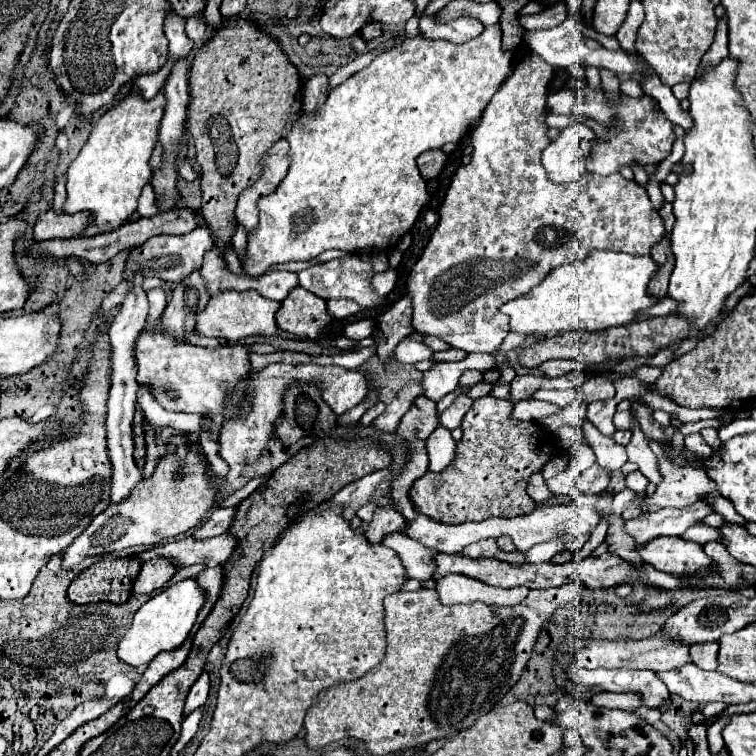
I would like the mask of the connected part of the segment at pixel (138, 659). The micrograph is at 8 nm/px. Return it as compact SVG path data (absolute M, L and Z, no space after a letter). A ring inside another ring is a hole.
M195 577L183 579L181 583L175 583L175 585L167 587L165 591L157 593L135 613L131 629L127 631L127 635L121 639L121 643L117 647L119 659L133 667L145 667L161 651L169 651L169 649L175 649L177 645L181 645L185 641L185 637L189 635L189 631L197 619L197 613L201 611L205 601L207 601L207 593L205 593L205 589L199 587Z

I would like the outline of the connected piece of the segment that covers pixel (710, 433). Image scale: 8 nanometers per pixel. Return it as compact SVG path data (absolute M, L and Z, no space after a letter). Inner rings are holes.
M703 429L701 431L701 435L703 435L703 439L705 439L705 443L717 453L719 449L721 449L721 439L719 439L719 433L717 433L717 429Z

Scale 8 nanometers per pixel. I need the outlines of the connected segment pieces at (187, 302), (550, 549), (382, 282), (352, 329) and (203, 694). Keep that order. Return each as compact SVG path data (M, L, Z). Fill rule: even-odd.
M199 271L191 273L173 289L169 305L161 315L161 329L175 341L185 343L185 335L197 333L197 315L205 309L207 301L209 295L205 293L205 283L201 281Z
M557 539L557 541L549 541L549 543L539 543L533 549L529 549L527 553L523 553L523 555L525 555L525 559L529 563L541 563L541 561L549 561L559 551L563 551L563 545Z
M387 269L383 273L375 273L373 279L371 279L371 287L373 291L379 295L379 297L385 297L393 291L395 287L395 281L397 281L397 273L393 269Z
M359 319L359 321L349 323L349 325L343 329L343 335L349 337L349 339L359 341L359 339L369 337L369 335L373 333L373 329L375 329L375 321L373 321L373 319Z
M203 671L199 675L199 679L195 681L195 685L191 687L189 695L187 695L187 703L185 703L185 715L189 715L189 711L201 707L207 699L207 693L209 693L209 673Z

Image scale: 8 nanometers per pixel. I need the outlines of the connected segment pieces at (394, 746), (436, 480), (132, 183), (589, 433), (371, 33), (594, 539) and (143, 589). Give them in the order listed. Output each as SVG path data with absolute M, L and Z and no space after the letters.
M569 583L553 589L531 589L527 599L513 607L493 607L485 603L443 605L435 589L419 589L415 593L401 591L385 597L385 657L377 667L355 681L341 681L317 695L305 717L305 739L313 749L321 749L345 737L365 741L373 755L393 755L401 749L421 747L439 737L459 733L489 713L509 689L517 683L545 621L555 609L573 601L581 583Z
M491 395L475 399L473 407L463 417L461 429L463 439L457 443L455 459L441 471L431 473L427 471L421 479L417 479L409 491L411 501L415 503L417 511L423 515L437 519L441 523L459 525L465 521L485 521L489 517L515 517L515 515L527 515L533 511L535 501L527 495L527 483L533 473L543 471L547 461L551 459L551 431L547 431L537 421L519 421L511 417L513 403L495 399Z
M131 89L125 97L121 97L121 101L117 105L107 109L93 123L93 129L91 129L87 143L83 145L79 157L69 165L69 171L67 171L67 203L63 207L67 213L89 211L95 217L95 225L89 231L85 231L87 237L99 235L105 231L113 231L121 223L125 223L131 213L135 213L137 199L153 175L153 167L151 167L149 159L153 155L155 145L159 143L159 125L161 125L163 113L165 113L165 105L167 105L165 93L157 93L153 99L143 99L141 93Z
M585 419L585 423L583 423L583 431L585 431L585 437L587 437L589 445L595 451L599 467L605 473L609 473L609 475L615 473L627 461L625 449L617 449L617 443L611 437L601 435L601 431L589 419Z
M371 21L371 23L367 23L367 25L361 29L361 37L363 37L365 41L375 39L375 37L379 37L381 33L383 33L383 23L381 23L381 21Z
M601 518L599 524L593 532L590 535L589 540L585 543L583 548L580 551L583 551L583 555L579 557L579 559L575 559L575 555L577 555L578 552L575 552L573 555L574 560L581 560L585 557L588 557L593 550L595 550L602 542L604 542L606 536L607 536L607 530L609 528L609 522L607 518Z
M155 557L153 561L147 561L141 569L141 575L133 583L133 593L153 593L161 589L177 571L177 565L173 565L171 557Z

